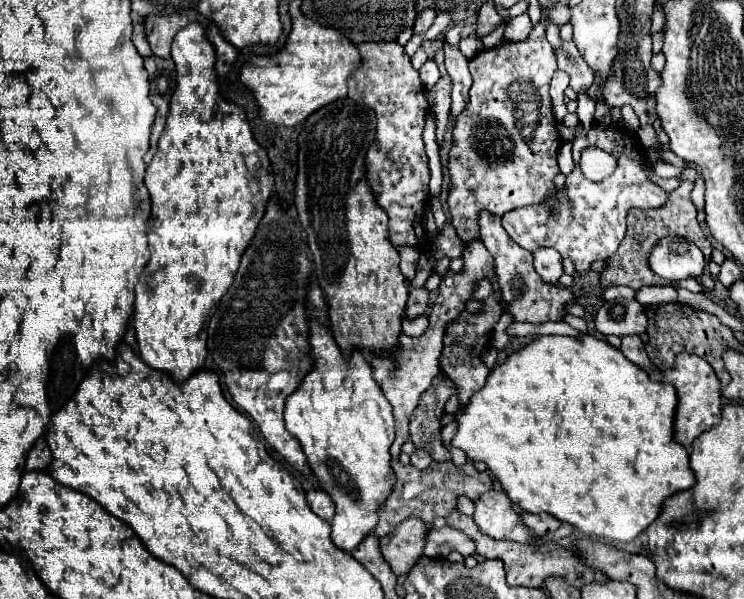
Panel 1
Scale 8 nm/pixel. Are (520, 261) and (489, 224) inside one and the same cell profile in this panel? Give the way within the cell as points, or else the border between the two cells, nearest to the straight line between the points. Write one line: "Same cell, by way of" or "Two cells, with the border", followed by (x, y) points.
Same cell, by way of (502, 243)

